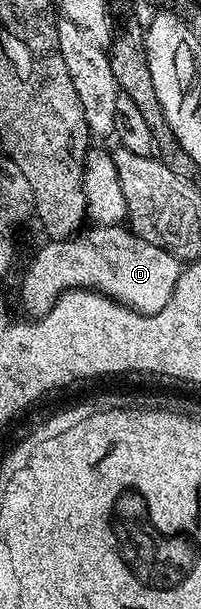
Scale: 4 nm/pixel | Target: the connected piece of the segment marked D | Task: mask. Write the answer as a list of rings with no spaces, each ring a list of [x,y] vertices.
[[[93,225],[90,228],[90,231],[82,230],[72,239],[45,241],[45,244],[38,249],[37,256],[30,261],[29,268],[21,279],[21,303],[30,311],[28,314],[33,317],[43,316],[56,305],[60,295],[78,289],[107,295],[117,303],[128,307],[129,310],[138,311],[141,315],[154,315],[162,311],[175,293],[175,285],[183,270],[182,260],[175,258],[163,247],[151,245],[151,241],[143,241],[138,235],[134,235],[128,226]]]

